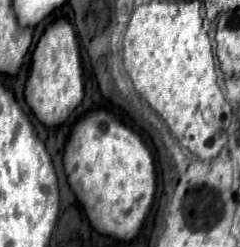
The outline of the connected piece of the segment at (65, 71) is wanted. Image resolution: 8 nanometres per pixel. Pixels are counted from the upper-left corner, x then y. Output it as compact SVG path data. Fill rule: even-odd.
M67 17L51 21L39 37L31 55L31 71L25 83L25 101L41 123L55 127L63 123L83 101L83 73L79 61L79 45Z

